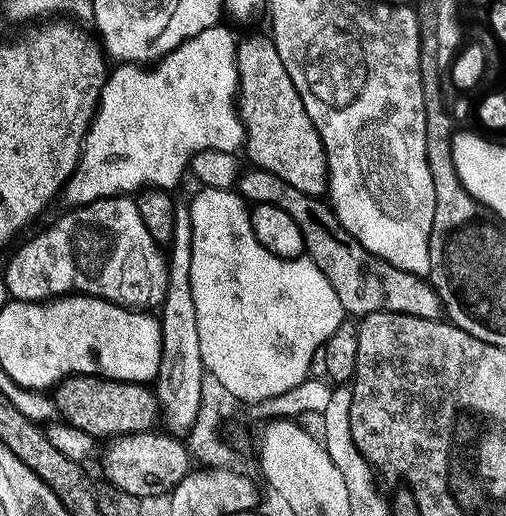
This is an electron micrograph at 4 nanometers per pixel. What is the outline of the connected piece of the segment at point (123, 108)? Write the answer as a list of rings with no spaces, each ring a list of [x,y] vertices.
[[[219,23],[200,31],[200,35],[192,35],[180,47],[162,58],[153,67],[143,67],[140,65],[127,65],[118,63],[109,70],[106,82],[102,88],[102,94],[98,100],[98,109],[94,112],[94,118],[90,124],[90,129],[86,132],[86,138],[82,140],[82,153],[78,156],[78,165],[72,171],[72,175],[66,180],[66,187],[62,190],[61,200],[66,200],[67,206],[87,205],[93,201],[99,201],[105,197],[121,197],[123,195],[134,195],[141,190],[148,188],[163,189],[174,191],[178,185],[178,180],[190,168],[190,161],[195,153],[200,151],[228,151],[229,153],[238,153],[243,148],[246,132],[242,126],[242,121],[238,118],[238,107],[236,98],[238,95],[238,68],[236,67],[236,51],[238,50],[238,41],[230,29],[225,29],[225,24]]]

